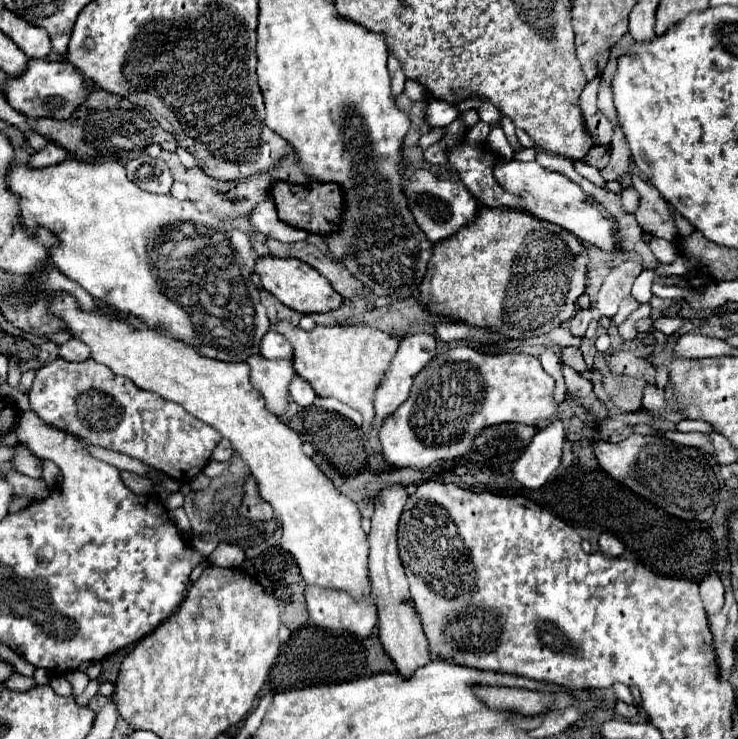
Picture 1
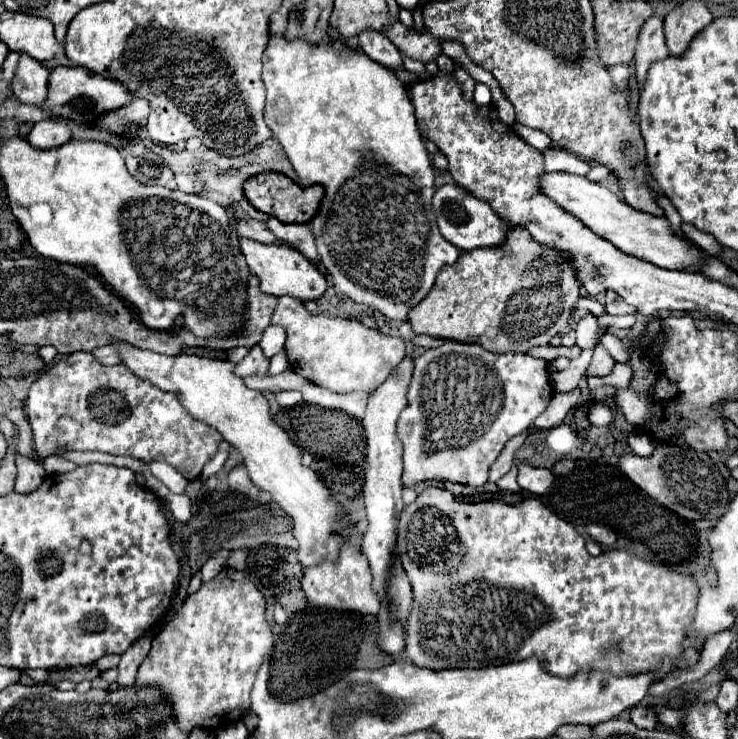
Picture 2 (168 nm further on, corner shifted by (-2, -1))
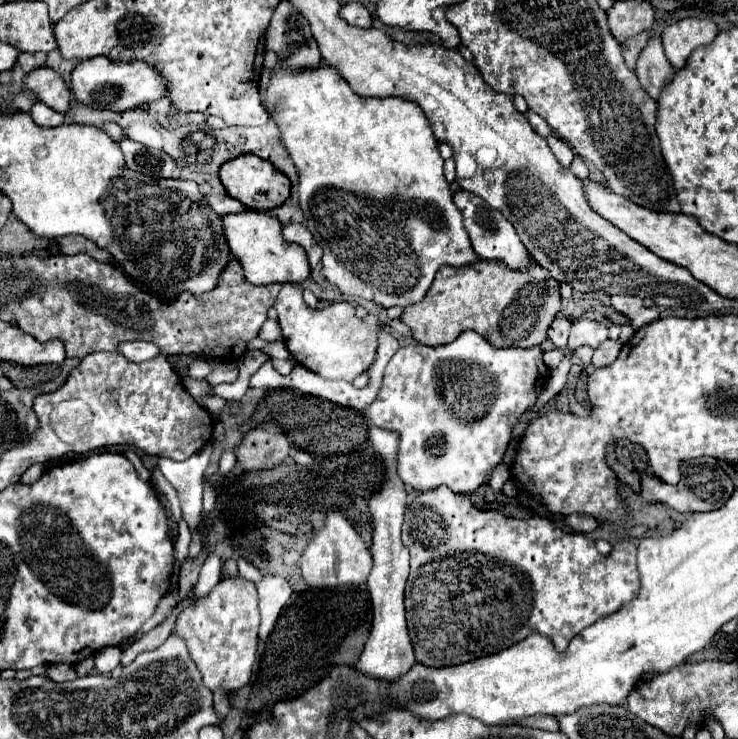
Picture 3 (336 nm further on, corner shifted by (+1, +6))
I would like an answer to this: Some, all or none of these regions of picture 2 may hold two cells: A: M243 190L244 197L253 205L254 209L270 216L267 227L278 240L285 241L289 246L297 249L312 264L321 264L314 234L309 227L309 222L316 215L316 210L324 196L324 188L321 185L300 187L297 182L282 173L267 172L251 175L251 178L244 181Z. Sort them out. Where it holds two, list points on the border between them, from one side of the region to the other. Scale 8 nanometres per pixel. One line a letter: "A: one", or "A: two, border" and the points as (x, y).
A: two, border (270, 217), (275, 216), (282, 222), (303, 222), (308, 224)

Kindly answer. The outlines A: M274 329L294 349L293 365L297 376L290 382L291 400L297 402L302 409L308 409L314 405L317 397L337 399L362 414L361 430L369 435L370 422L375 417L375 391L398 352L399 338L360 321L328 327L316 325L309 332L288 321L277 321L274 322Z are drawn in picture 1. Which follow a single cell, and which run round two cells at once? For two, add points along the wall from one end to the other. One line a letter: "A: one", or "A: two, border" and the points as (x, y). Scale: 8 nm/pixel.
A: two, border (297, 375), (310, 386), (317, 396)

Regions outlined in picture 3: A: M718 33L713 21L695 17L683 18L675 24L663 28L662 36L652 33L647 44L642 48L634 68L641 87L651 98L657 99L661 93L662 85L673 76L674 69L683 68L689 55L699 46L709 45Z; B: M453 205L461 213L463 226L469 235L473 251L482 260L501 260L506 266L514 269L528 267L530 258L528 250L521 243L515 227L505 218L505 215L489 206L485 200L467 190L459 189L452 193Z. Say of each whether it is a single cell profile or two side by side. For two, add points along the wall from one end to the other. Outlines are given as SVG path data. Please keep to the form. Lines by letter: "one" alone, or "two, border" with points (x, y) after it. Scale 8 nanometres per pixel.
A: two, border (662, 36), (661, 41), (664, 54), (674, 68)
B: one

